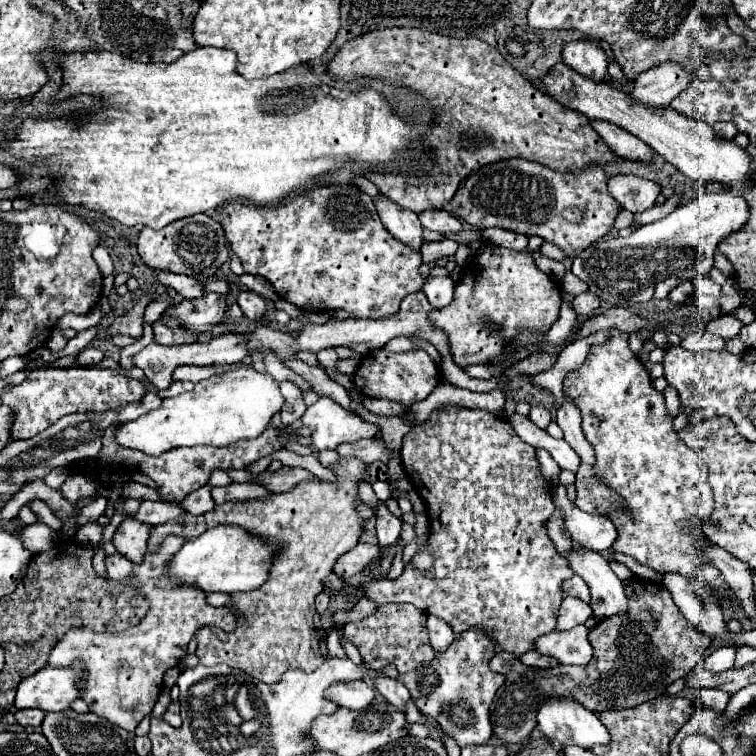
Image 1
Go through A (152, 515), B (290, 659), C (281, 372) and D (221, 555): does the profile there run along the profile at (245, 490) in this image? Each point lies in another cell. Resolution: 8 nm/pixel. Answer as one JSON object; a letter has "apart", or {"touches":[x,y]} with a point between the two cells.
{"A":"apart","B":{"touches":[242,501]},"C":"apart","D":"apart"}

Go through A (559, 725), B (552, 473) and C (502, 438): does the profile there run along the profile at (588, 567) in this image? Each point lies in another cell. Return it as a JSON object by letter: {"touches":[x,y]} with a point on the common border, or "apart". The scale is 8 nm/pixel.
{"A":"apart","B":"apart","C":{"touches":[570,565]}}

